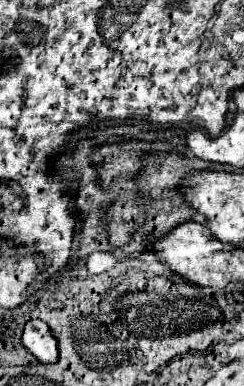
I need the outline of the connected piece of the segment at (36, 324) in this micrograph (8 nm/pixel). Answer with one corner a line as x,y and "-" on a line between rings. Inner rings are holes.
29,319
23,331
23,345
43,363
57,363
57,339
51,335
49,325
41,319

